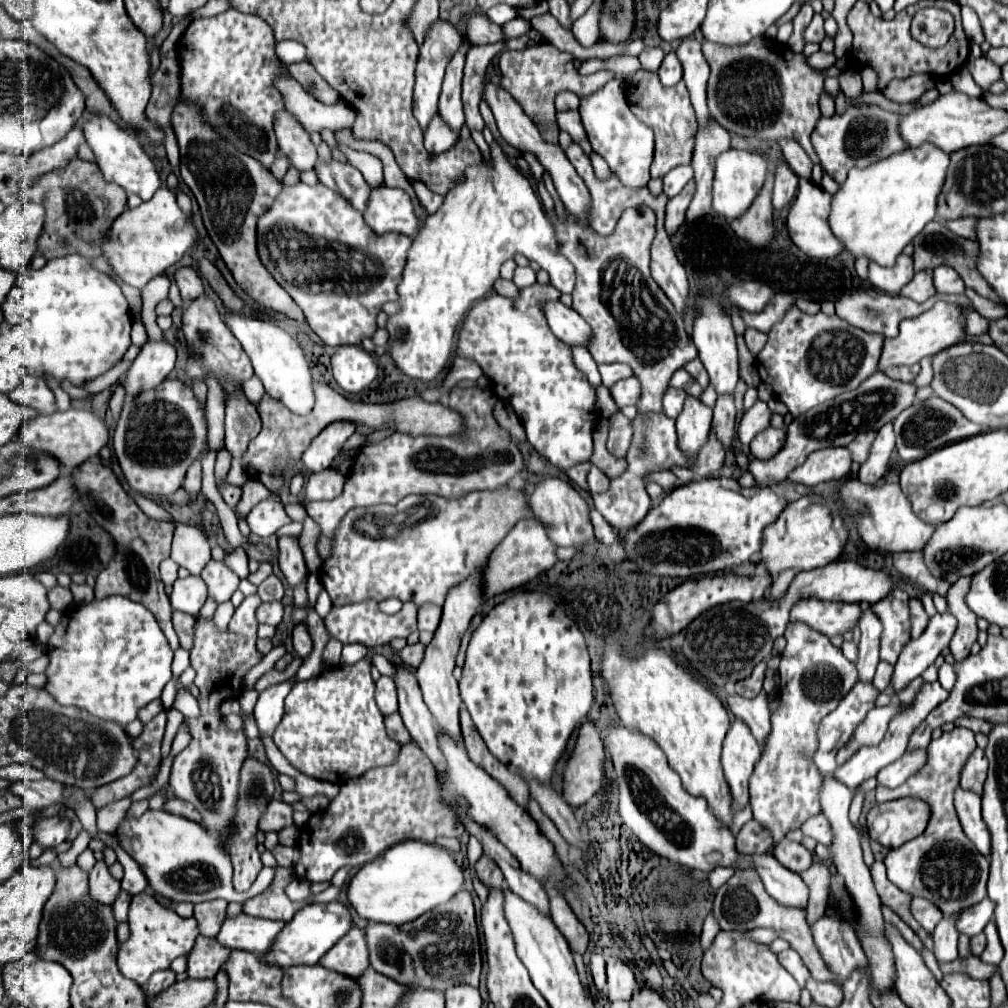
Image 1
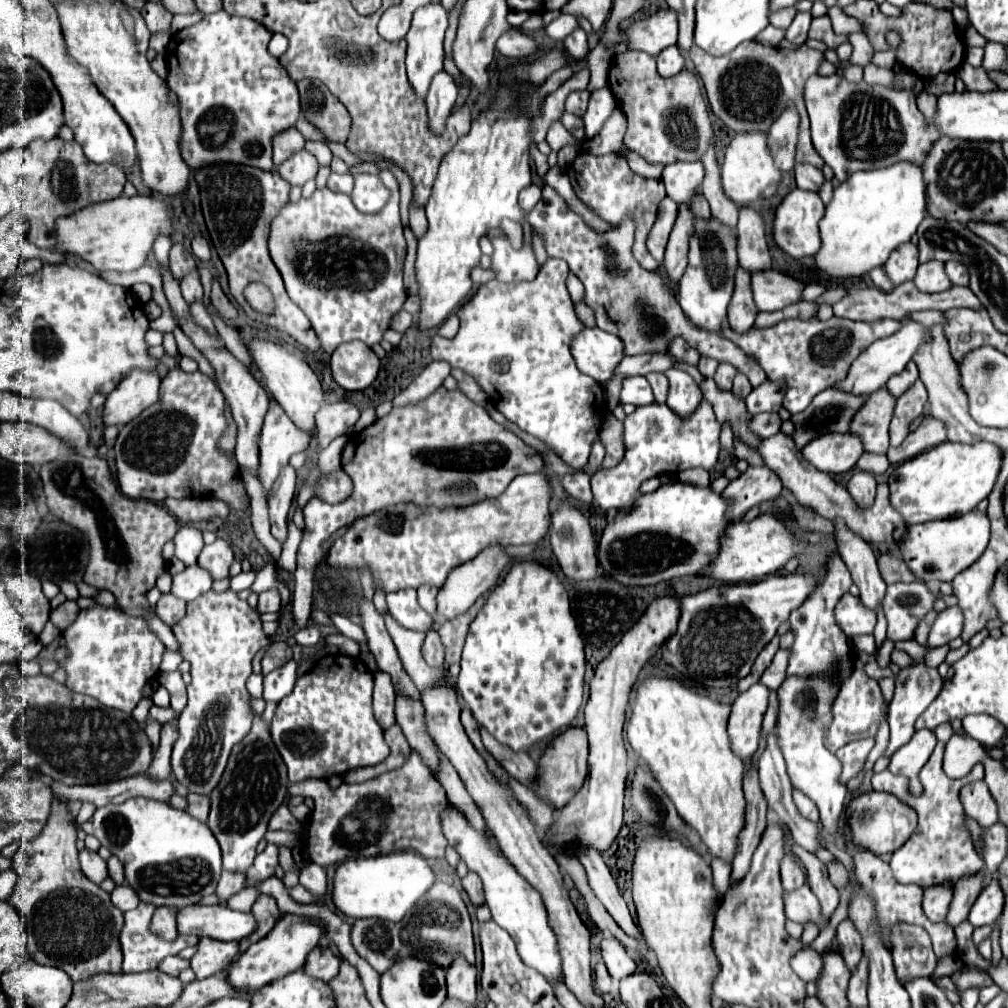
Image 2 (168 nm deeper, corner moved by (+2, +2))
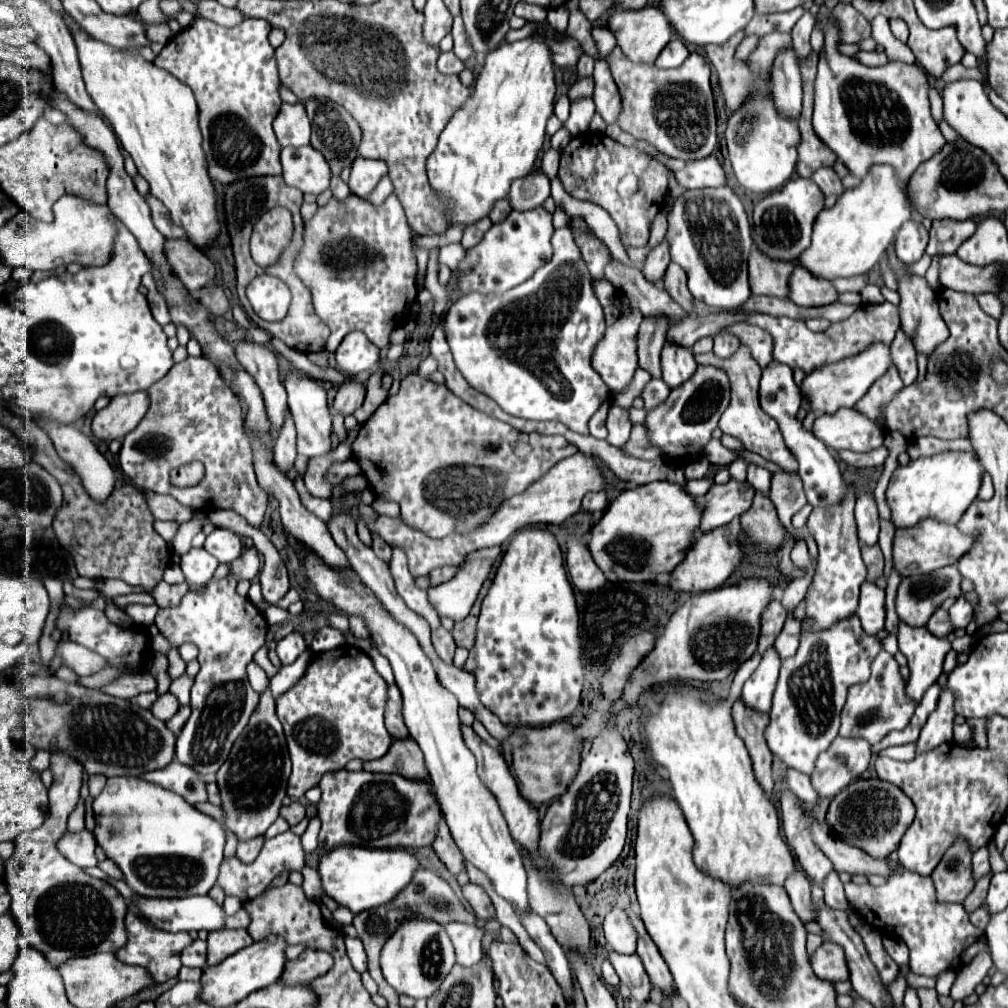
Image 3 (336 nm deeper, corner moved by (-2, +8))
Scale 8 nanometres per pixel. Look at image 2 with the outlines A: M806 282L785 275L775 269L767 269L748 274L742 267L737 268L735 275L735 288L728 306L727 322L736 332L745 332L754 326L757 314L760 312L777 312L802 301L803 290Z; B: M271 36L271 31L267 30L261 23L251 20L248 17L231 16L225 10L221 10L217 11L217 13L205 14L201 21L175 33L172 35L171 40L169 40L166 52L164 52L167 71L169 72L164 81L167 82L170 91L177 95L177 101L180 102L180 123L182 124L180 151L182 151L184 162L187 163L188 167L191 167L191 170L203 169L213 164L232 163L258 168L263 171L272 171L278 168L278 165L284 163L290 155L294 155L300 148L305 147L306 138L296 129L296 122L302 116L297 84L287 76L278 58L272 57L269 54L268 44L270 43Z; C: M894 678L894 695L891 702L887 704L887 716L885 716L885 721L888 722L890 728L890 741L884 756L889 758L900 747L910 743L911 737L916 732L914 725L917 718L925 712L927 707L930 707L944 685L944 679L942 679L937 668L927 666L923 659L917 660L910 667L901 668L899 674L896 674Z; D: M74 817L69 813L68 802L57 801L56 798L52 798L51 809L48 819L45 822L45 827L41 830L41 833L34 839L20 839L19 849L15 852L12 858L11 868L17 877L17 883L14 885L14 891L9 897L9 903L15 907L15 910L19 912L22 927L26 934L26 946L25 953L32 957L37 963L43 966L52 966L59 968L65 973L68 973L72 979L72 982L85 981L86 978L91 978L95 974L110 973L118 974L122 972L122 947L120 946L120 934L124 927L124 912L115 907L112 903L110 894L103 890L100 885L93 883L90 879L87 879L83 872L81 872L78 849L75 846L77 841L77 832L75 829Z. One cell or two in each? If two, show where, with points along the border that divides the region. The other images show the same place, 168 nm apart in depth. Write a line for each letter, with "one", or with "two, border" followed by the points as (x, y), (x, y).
A: two, border (751, 274), (751, 293), (755, 306), (760, 311)
B: two, border (295, 128), (290, 127), (280, 130), (271, 138), (271, 160), (275, 168)
C: one
D: one

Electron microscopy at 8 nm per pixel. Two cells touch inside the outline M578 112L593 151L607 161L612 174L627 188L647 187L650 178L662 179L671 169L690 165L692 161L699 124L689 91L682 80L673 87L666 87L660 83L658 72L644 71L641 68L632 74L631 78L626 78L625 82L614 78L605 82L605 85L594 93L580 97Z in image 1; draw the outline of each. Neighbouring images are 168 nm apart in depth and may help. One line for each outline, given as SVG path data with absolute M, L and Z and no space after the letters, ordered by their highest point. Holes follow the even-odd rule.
M641 68L631 78L626 78L624 86L626 100L634 116L649 126L654 134L650 178L662 179L671 169L690 165L699 124L684 81L681 80L673 87L666 87L660 83L658 72L644 71Z
M614 78L586 97L580 97L578 108L588 141L595 153L607 161L612 174L627 188L642 189L650 181L650 166L654 157L654 134L638 120L626 100L624 82Z

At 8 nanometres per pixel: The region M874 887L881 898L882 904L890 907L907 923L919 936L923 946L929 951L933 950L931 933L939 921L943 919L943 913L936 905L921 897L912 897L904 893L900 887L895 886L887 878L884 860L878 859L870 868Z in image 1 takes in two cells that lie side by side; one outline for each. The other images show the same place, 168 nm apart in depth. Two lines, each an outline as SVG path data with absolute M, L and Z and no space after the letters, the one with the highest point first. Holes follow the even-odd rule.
M883 858L878 859L873 863L873 866L870 868L870 872L874 887L879 898L881 898L882 904L893 909L893 911L901 917L901 920L903 920L904 923L907 923L916 935L919 936L923 946L925 946L929 951L932 951L933 941L931 934L921 928L921 925L919 925L915 920L910 911L912 896L904 893L900 887L895 886L891 881L889 881Z
M912 897L910 911L921 928L929 934L933 933L935 926L944 917L936 905L921 897Z

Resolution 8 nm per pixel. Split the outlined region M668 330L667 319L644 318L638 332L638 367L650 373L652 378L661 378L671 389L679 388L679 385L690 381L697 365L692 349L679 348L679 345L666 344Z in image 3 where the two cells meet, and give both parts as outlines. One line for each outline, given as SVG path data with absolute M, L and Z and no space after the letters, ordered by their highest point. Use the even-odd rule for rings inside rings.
M644 318L638 332L638 367L650 373L652 378L661 378L661 352L666 345L666 333L668 330L667 319Z
M666 344L661 352L661 379L671 389L690 381L697 365L692 349L679 348L679 345Z

